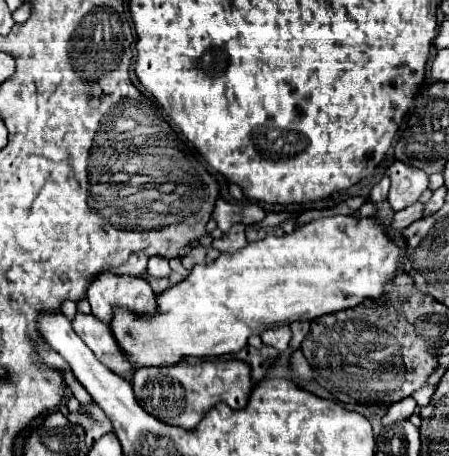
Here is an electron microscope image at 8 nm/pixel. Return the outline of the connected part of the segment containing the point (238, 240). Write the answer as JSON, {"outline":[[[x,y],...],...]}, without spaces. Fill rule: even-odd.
{"outline":[[[236,224],[228,234],[224,234],[220,240],[214,240],[212,242],[212,248],[214,250],[220,250],[220,252],[234,252],[234,250],[240,250],[244,248],[248,242],[246,242],[246,236],[244,236],[244,226],[242,224]]]}

